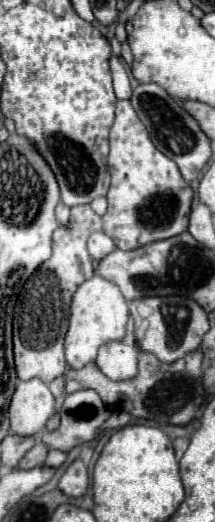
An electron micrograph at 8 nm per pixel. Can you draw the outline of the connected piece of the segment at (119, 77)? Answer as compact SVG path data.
M111 55L109 65L111 65L113 89L115 89L117 99L129 99L129 97L131 97L131 85L129 85L129 77L127 77L127 71L125 71L121 59L115 57L115 55Z

